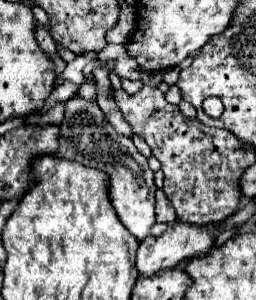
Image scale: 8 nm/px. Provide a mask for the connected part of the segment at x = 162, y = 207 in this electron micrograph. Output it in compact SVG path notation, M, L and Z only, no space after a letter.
M157 189L157 203L155 203L155 213L157 213L157 223L171 223L175 221L175 209L171 205L171 201L165 197L163 189Z

